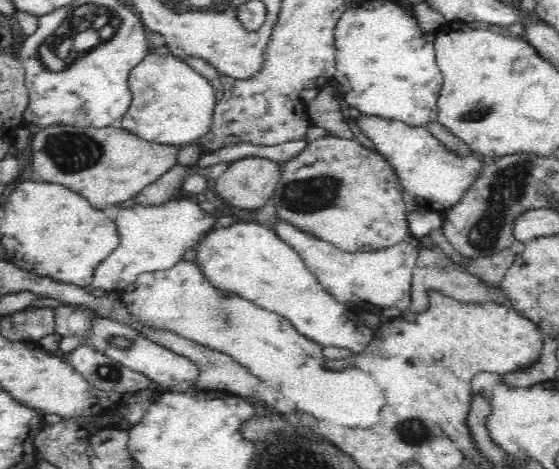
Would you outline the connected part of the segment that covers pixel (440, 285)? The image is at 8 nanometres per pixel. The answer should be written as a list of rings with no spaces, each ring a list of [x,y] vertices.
[[[429,235],[419,239],[419,247],[419,255],[414,267],[411,286],[411,305],[408,310],[404,310],[404,313],[406,311],[416,314],[425,312],[429,304],[428,294],[432,290],[448,295],[450,298],[455,298],[458,302],[499,302],[500,304],[510,305],[500,286],[488,285],[480,277],[468,273],[460,263],[452,261],[442,251],[442,248],[432,241]]]

